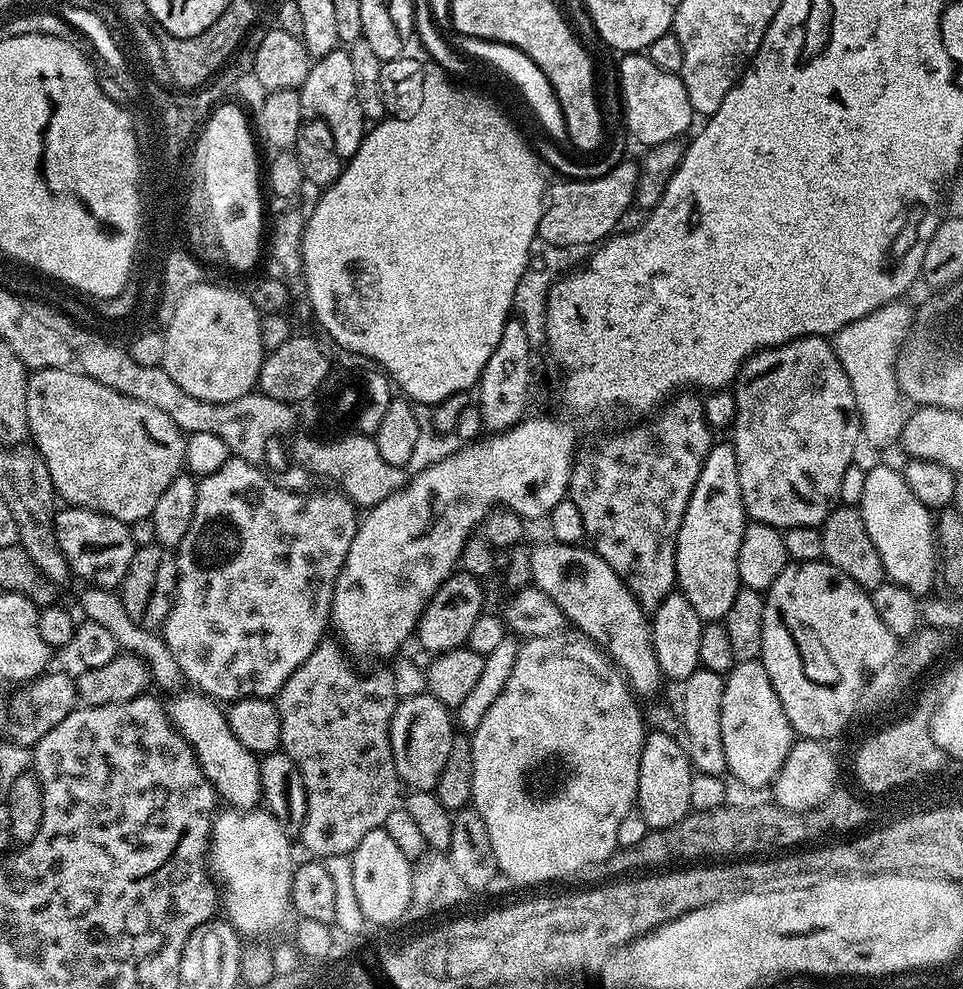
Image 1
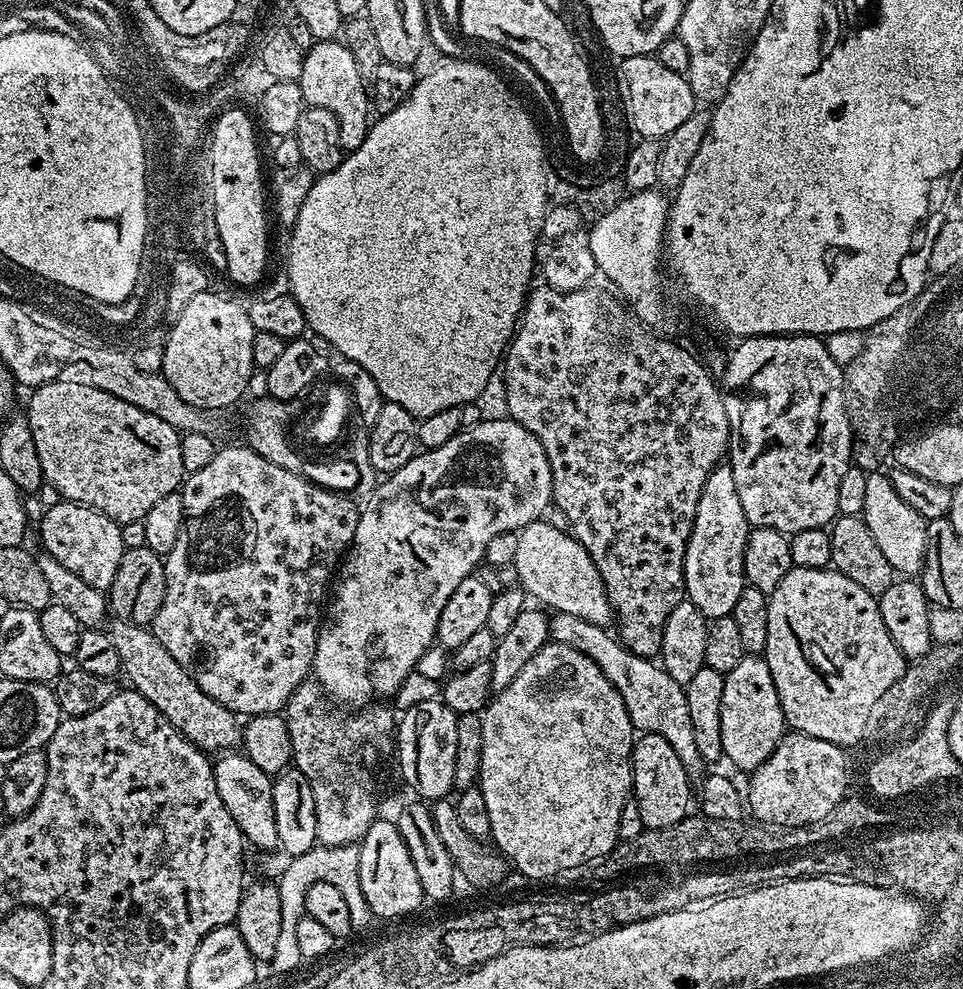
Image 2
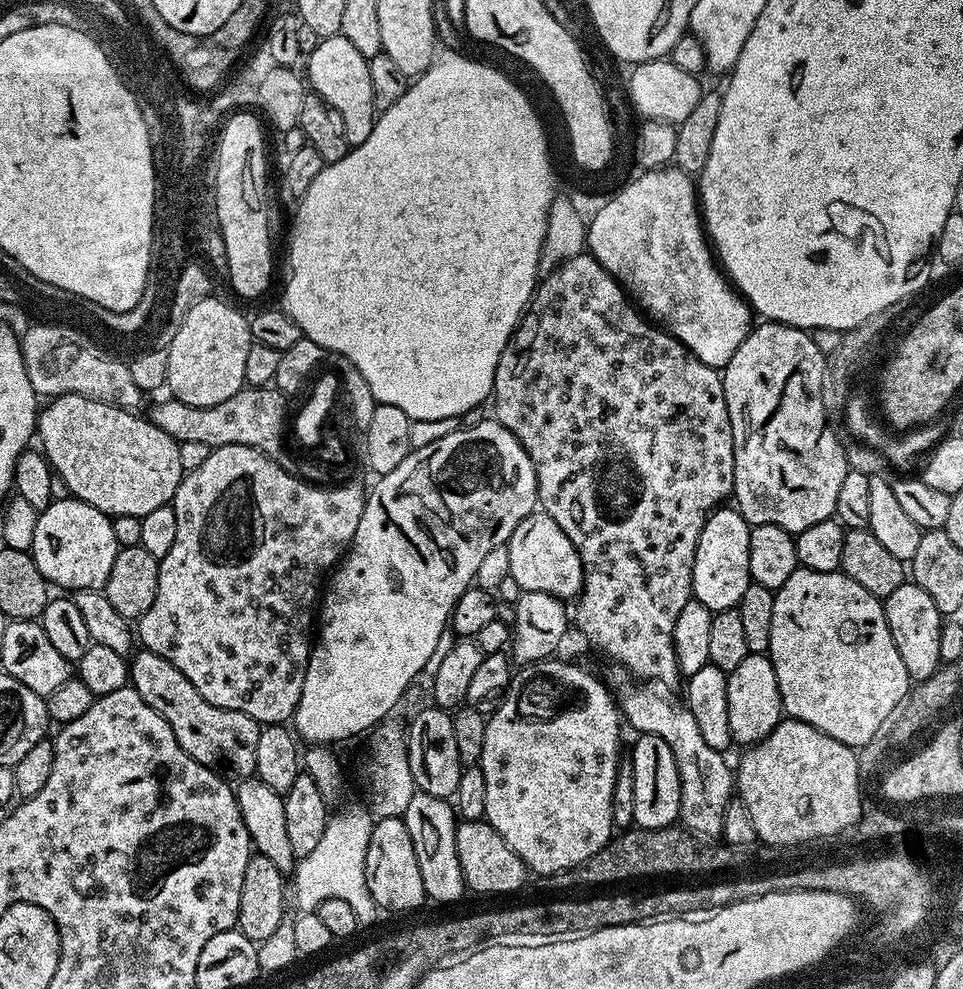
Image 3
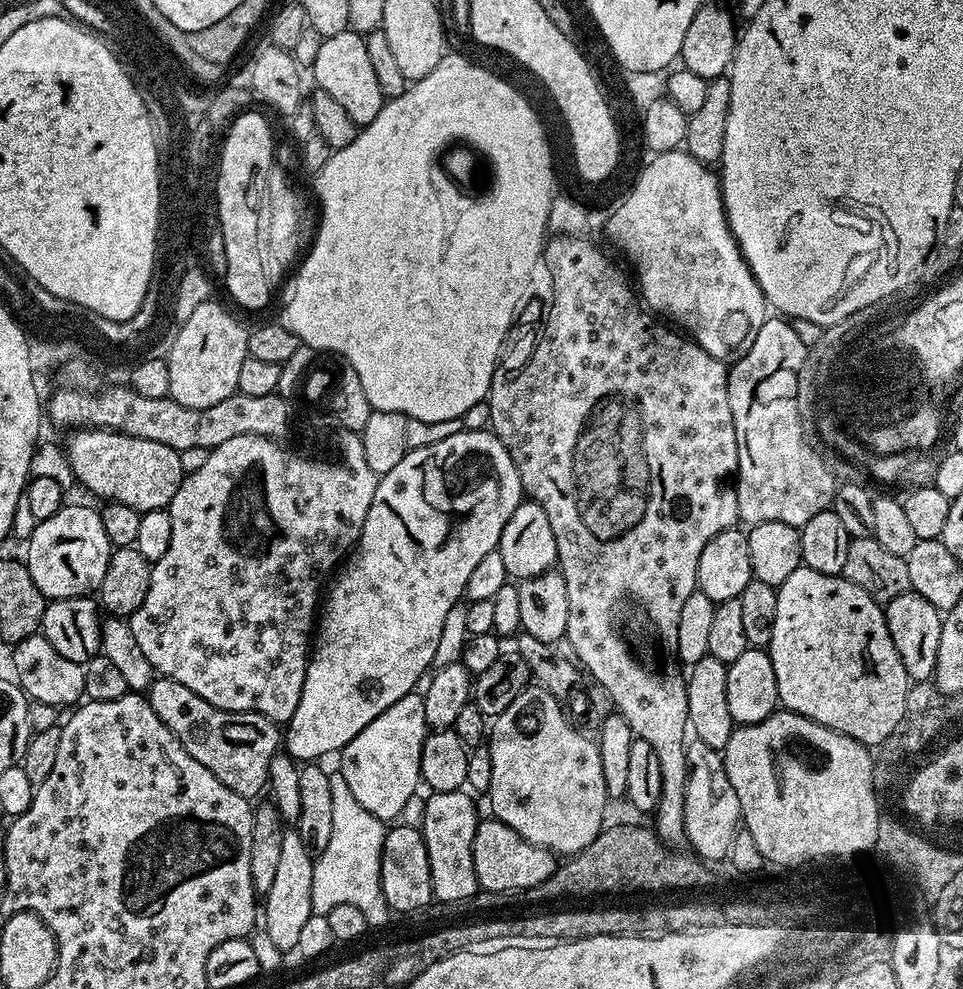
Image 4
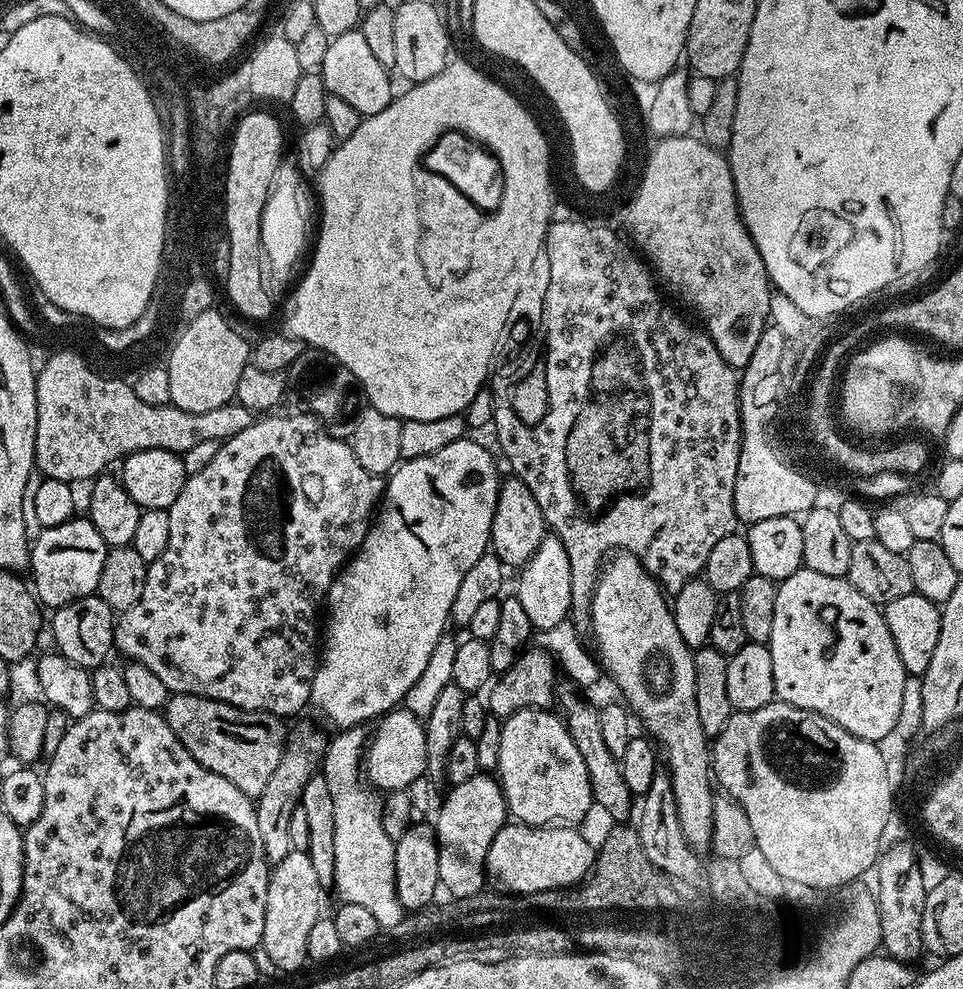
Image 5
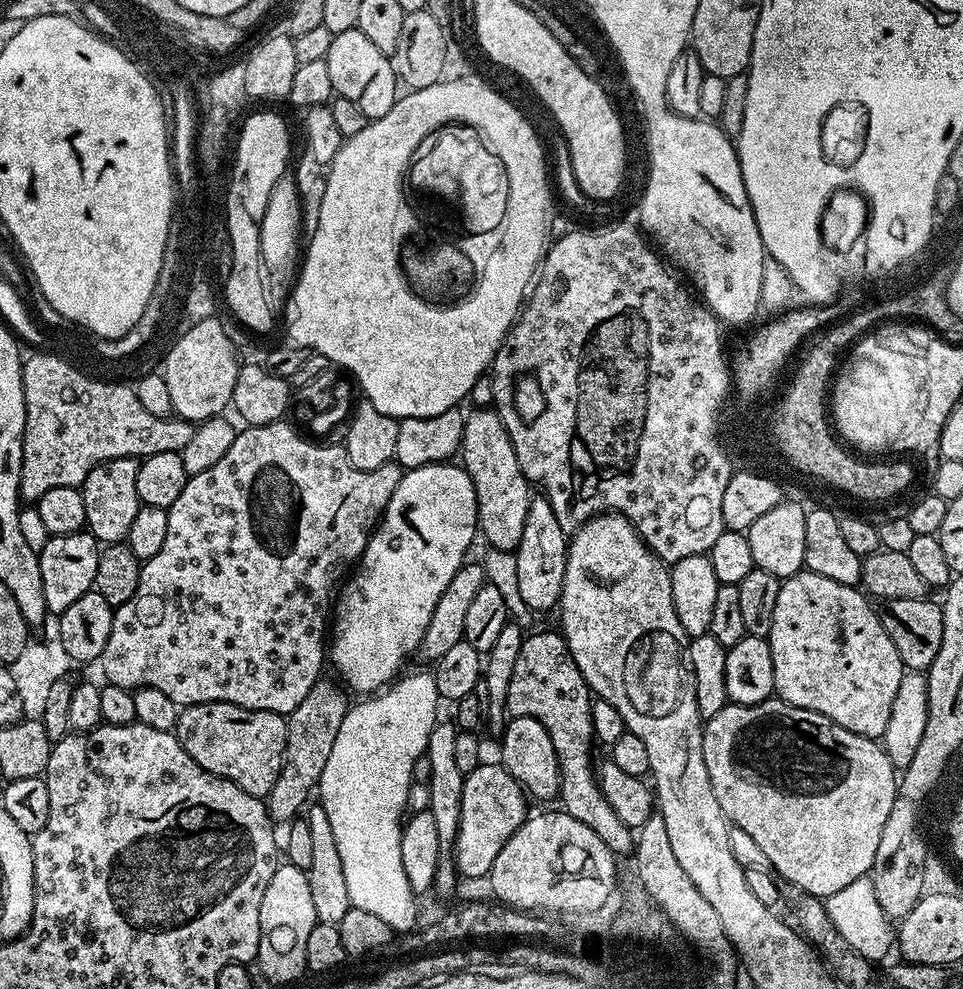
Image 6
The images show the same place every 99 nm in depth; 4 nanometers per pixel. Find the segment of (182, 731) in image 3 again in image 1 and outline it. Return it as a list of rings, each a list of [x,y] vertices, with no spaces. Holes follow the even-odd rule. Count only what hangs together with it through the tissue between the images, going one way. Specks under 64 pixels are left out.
[[[84,586],[84,589],[80,592],[80,608],[84,611],[82,613],[83,619],[90,622],[99,622],[106,630],[110,630],[114,642],[118,642],[121,650],[142,658],[142,662],[148,667],[151,683],[155,687],[156,684],[160,688],[172,688],[171,690],[181,687],[180,667],[178,662],[174,662],[174,654],[170,654],[163,635],[159,631],[146,630],[142,626],[138,626],[138,622],[133,622],[130,619],[130,614],[126,614],[126,606],[122,606],[119,591],[110,588]]]

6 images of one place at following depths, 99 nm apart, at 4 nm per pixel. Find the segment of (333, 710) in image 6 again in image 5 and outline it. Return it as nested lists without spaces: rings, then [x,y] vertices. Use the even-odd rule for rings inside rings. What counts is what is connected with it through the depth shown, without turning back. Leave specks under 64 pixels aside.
[[[296,728],[287,733],[282,757],[278,760],[277,769],[269,779],[262,794],[255,799],[255,818],[257,819],[258,835],[261,837],[264,856],[269,865],[275,866],[286,858],[290,848],[290,819],[299,807],[302,791],[306,783],[317,775],[321,762],[325,757],[329,737],[320,732],[311,732],[308,728]]]

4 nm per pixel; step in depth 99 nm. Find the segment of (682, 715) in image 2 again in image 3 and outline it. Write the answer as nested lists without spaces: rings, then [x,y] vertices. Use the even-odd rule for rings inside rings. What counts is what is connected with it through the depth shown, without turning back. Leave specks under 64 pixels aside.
[[[609,665],[605,683],[615,693],[618,706],[625,721],[637,733],[653,733],[662,737],[674,750],[674,762],[678,766],[680,779],[680,818],[679,823],[693,836],[716,838],[723,830],[723,816],[727,804],[734,798],[734,772],[724,759],[725,753],[714,750],[703,740],[703,735],[695,723],[694,714],[677,695],[668,695],[663,687],[637,682],[624,667]]]

